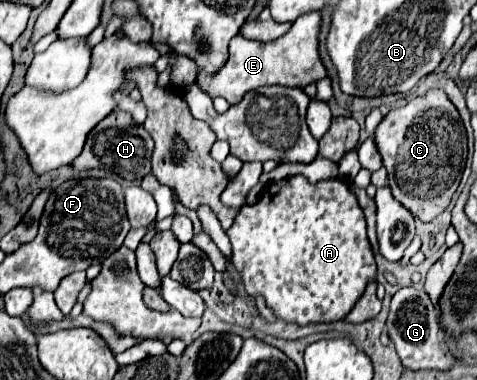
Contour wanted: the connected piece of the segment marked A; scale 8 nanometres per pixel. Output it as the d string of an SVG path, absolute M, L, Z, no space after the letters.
M297 174L267 182L255 204L241 206L227 236L233 248L231 262L237 268L247 294L251 298L261 296L273 314L285 322L307 326L343 320L363 296L367 284L375 282L377 276L377 262L367 238L363 208L351 186L341 178L311 184L305 176Z

